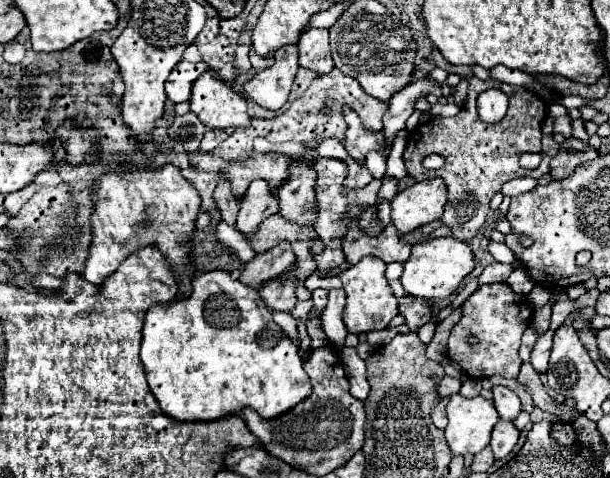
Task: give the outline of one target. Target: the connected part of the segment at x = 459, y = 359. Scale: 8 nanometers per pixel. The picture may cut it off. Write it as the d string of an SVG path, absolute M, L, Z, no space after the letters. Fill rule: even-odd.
M490 283L482 285L476 293L472 293L462 305L462 319L452 329L448 339L448 357L458 363L468 377L486 379L492 375L516 379L520 373L520 339L526 327L530 325L532 307L528 305L524 295L518 295L506 283ZM470 337L476 337L478 343L470 345Z

